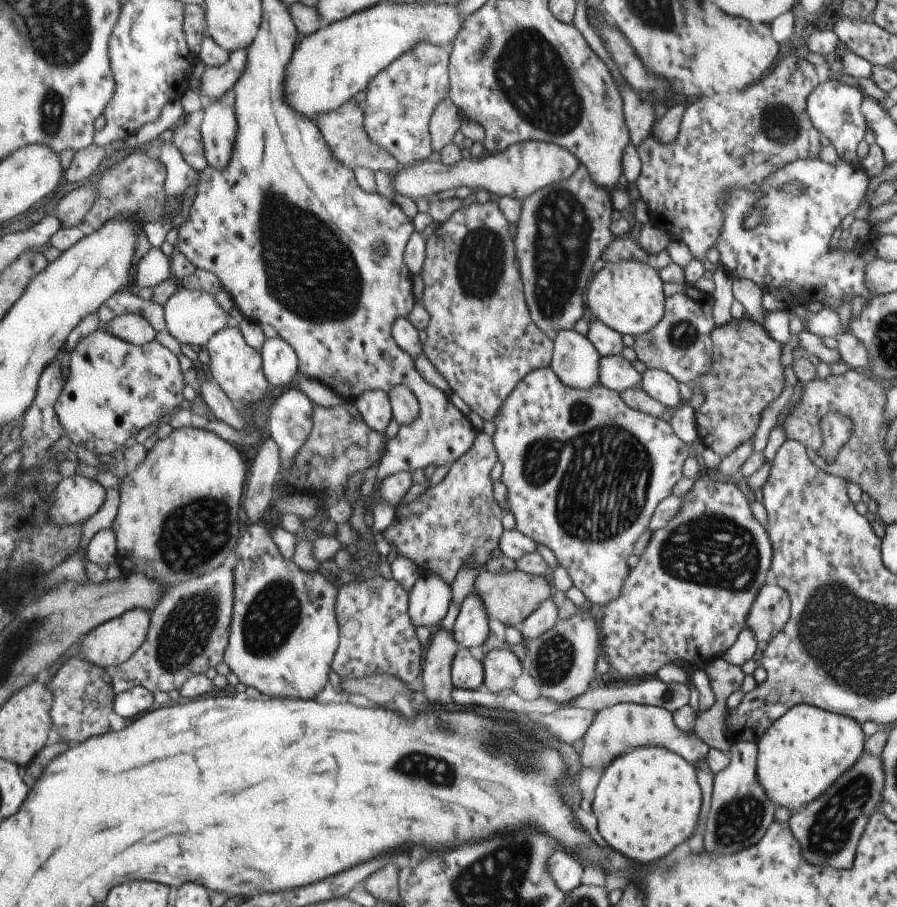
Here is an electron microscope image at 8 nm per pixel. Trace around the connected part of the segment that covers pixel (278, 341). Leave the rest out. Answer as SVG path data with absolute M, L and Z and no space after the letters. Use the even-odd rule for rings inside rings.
M277 336L263 342L263 370L272 386L295 384L300 370L297 351L283 337Z

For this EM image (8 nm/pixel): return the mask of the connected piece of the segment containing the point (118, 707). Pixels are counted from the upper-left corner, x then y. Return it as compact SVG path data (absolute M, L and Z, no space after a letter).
M143 685L118 693L114 704L114 712L127 720L135 720L137 716L149 712L155 704L153 693Z

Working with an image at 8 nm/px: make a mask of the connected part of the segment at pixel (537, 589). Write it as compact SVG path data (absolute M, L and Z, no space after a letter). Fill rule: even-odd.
M517 568L506 573L483 570L476 580L475 593L483 597L491 620L499 620L504 625L515 627L530 617L551 596L552 587L547 577L535 576Z

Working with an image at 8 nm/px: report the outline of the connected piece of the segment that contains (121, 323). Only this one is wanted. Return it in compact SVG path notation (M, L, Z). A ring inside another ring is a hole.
M124 313L120 316L110 314L107 322L103 325L115 336L136 345L146 345L157 338L157 329L147 317L137 313Z

